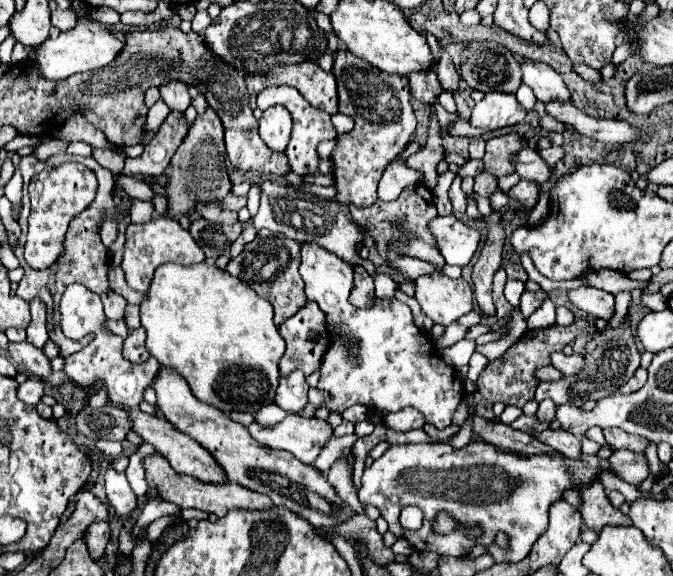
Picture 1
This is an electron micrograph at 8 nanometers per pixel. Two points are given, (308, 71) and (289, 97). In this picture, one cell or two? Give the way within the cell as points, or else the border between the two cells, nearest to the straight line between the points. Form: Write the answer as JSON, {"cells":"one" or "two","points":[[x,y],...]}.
{"cells":"two","points":[[257,97],[257,94],[262,89],[269,86],[289,85],[297,87],[297,90],[303,94],[305,100],[308,100],[315,108],[328,112]]}

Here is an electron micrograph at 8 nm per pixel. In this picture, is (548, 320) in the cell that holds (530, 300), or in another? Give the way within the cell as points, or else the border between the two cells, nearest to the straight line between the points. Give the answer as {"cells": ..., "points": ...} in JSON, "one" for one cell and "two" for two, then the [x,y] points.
{"cells":"two","points":[[526,319],[529,318],[529,316],[532,316],[533,312],[536,312],[541,307],[541,304],[544,302],[544,299],[548,299]]}

